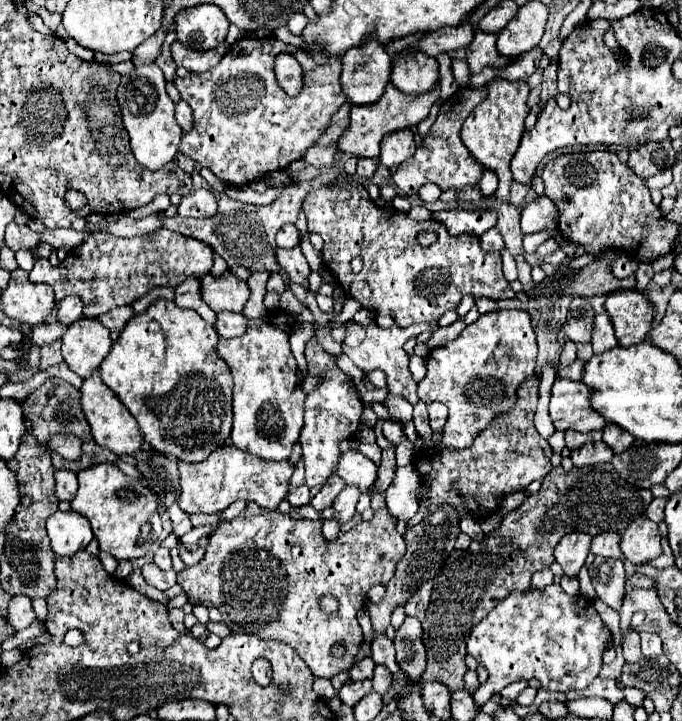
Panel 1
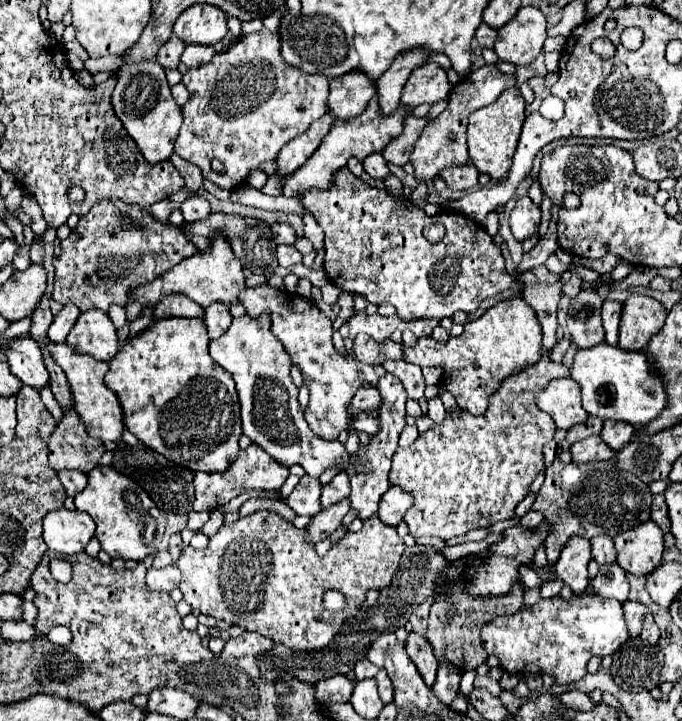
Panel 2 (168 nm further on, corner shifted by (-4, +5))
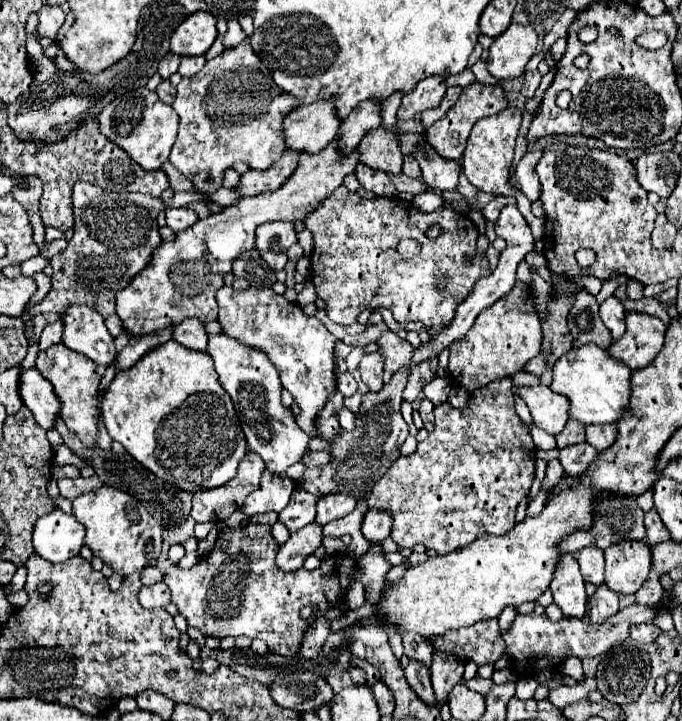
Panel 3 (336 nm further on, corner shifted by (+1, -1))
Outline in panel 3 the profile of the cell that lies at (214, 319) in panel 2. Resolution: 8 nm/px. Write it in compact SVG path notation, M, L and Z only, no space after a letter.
M184 319L182 323L178 323L174 327L174 335L172 335L180 345L190 347L190 349L198 349L198 351L206 351L208 345L208 333L204 329L204 323L200 319Z

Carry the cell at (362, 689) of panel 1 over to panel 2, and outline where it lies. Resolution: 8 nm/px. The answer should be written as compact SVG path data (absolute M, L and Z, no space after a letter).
M345 675L327 677L315 683L315 697L321 705L333 705L333 703L345 703L351 697L353 681L349 681Z

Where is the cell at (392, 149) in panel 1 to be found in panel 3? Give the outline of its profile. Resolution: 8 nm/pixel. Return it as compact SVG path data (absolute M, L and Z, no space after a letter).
M384 127L370 131L358 145L360 161L372 169L380 169L392 175L402 171L402 149L400 135Z

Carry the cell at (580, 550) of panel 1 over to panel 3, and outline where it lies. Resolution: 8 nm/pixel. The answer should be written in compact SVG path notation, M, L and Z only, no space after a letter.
M564 553L560 557L550 589L564 617L584 617L586 615L588 595L584 591L584 579L580 573L578 559L572 553Z

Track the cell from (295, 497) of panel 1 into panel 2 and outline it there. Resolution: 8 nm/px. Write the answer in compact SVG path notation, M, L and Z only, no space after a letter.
M303 475L293 493L287 497L287 505L297 513L297 515L307 515L313 517L321 511L321 483L315 477Z

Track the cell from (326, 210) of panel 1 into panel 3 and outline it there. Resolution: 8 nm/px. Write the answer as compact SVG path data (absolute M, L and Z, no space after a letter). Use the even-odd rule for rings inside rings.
M340 185L326 201L322 201L310 215L306 215L304 225L314 237L314 251L312 251L310 265L312 265L312 281L316 285L316 293L326 303L326 315L340 325L350 325L356 321L360 311L370 307L380 307L380 305L390 309L398 323L420 321L426 327L448 325L454 319L458 303L472 293L474 283L480 277L490 275L488 259L484 255L478 257L474 253L476 239L478 239L476 225L472 223L470 217L454 209L444 207L444 211L422 213L412 203L406 203L398 197L366 199L366 197L360 197L358 193L348 191L344 185ZM432 225L442 227L442 233L436 239L426 237L426 231ZM408 237L414 237L422 243L422 253L412 259L404 259L396 251L396 245L400 243L400 239L408 239ZM466 255L472 255L470 263L462 261L462 257Z

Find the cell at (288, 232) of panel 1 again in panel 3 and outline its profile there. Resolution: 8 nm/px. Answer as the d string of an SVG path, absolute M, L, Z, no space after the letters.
M270 221L256 229L256 249L258 251L288 251L296 243L296 231L292 223Z

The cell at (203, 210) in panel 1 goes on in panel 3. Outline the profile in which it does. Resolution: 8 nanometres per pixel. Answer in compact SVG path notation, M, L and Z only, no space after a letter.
M168 207L166 209L166 223L172 231L184 231L188 227L192 227L194 223L198 221L198 215L194 209L190 207L180 207L180 209L174 209L174 207Z

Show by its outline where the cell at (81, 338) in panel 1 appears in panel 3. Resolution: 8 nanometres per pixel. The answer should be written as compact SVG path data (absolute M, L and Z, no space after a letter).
M86 305L66 309L62 343L100 365L110 365L116 359L114 337L104 325L104 317Z

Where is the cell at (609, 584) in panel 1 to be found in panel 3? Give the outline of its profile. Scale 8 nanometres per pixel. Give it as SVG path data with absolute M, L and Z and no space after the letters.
M606 583L598 585L594 595L588 597L588 603L590 603L590 613L588 617L594 621L594 623L602 623L606 617L614 615L620 607L618 607L618 593L612 591Z

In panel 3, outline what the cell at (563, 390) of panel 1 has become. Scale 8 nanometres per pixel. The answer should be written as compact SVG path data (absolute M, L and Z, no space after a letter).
M548 385L516 387L516 393L526 401L534 425L550 435L558 435L568 421L570 401L564 395L554 393Z

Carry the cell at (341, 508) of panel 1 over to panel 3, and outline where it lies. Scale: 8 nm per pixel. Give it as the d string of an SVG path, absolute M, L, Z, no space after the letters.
M310 523L290 535L290 539L280 545L280 551L276 555L278 567L284 571L296 571L304 565L304 559L312 555L322 543L322 525L320 523Z

